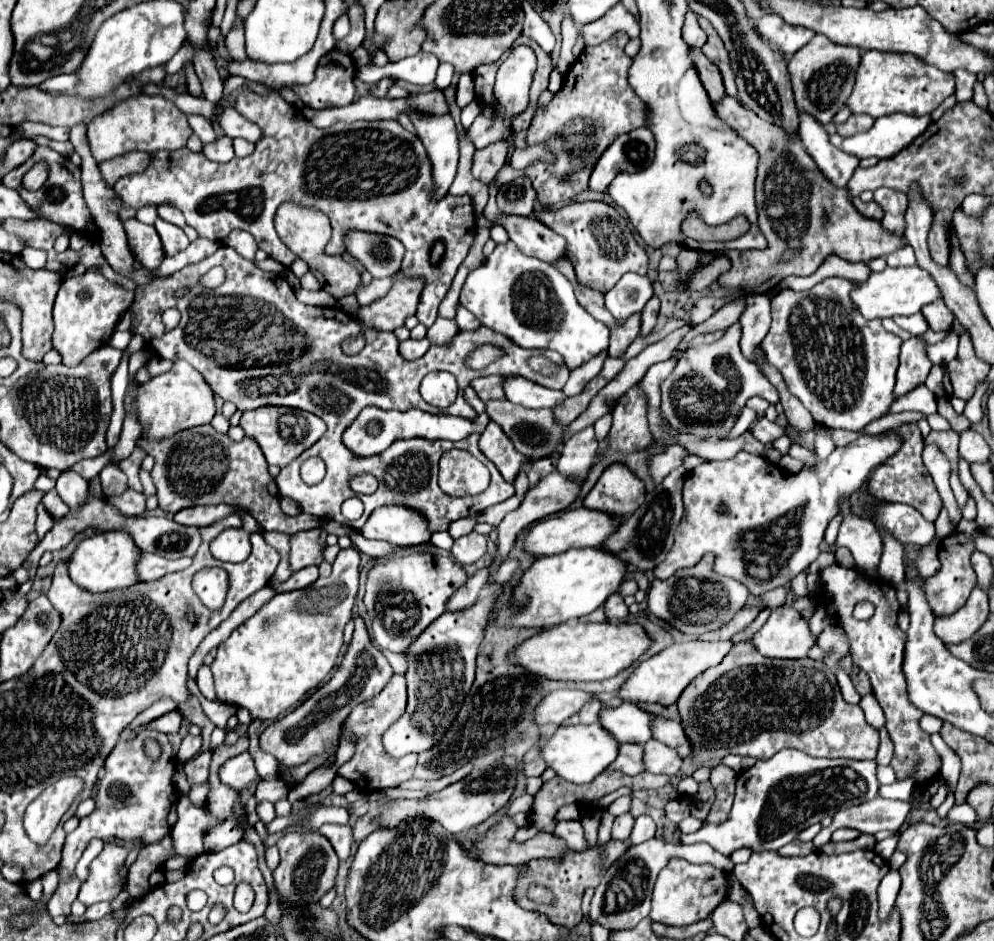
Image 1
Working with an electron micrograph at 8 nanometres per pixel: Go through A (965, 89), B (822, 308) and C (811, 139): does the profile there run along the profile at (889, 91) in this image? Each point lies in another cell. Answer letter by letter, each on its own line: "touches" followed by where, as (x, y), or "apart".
A: touches (955, 82)
B: apart
C: apart

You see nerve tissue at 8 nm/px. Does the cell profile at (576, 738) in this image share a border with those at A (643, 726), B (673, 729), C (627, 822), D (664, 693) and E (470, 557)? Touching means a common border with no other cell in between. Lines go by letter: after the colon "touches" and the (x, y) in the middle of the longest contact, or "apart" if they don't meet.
A: touches (609, 732)
B: apart
C: apart
D: apart
E: apart

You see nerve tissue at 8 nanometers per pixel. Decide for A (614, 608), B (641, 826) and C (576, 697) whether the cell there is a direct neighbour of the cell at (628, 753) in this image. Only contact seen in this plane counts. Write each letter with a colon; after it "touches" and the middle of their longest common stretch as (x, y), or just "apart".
A: apart
B: apart
C: apart

